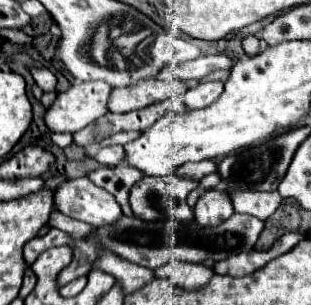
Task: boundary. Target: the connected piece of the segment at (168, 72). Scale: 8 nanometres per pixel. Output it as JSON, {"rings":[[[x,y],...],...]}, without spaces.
{"rings":[[[224,53],[202,55],[196,61],[188,61],[182,65],[168,65],[162,73],[156,75],[156,79],[182,79],[182,81],[204,79],[206,75],[218,69],[232,69],[232,65],[234,65],[234,59]]]}

